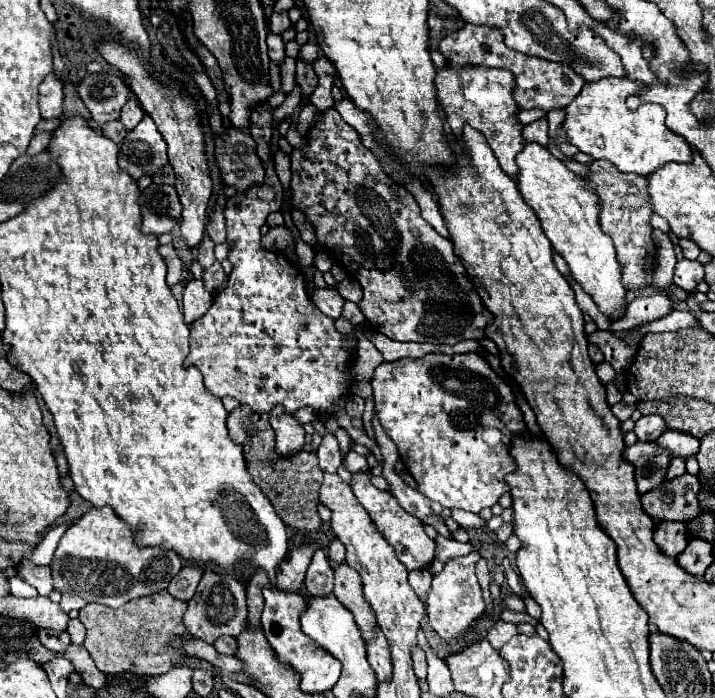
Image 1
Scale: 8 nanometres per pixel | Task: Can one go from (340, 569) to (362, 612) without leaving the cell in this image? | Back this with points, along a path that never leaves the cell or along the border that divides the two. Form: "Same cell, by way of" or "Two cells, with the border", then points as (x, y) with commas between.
Same cell, by way of (352, 588)

